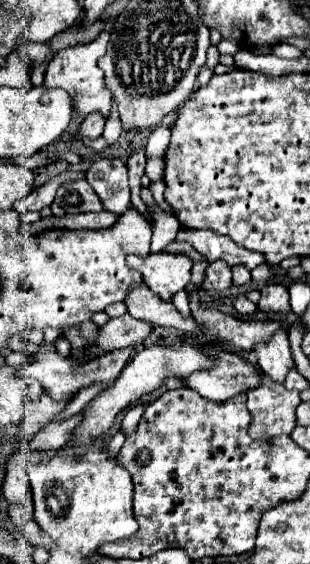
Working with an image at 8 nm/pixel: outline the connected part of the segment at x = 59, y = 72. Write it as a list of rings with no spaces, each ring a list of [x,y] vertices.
[[[106,26],[106,30],[94,42],[82,44],[82,46],[72,46],[72,48],[66,48],[66,50],[58,52],[46,68],[44,88],[66,90],[70,94],[72,108],[84,118],[92,112],[100,112],[104,118],[108,118],[110,108],[112,108],[112,96],[104,86],[104,72],[96,64],[96,60],[106,54],[106,44],[108,44],[108,38],[110,38],[110,30],[112,30],[112,26]]]

